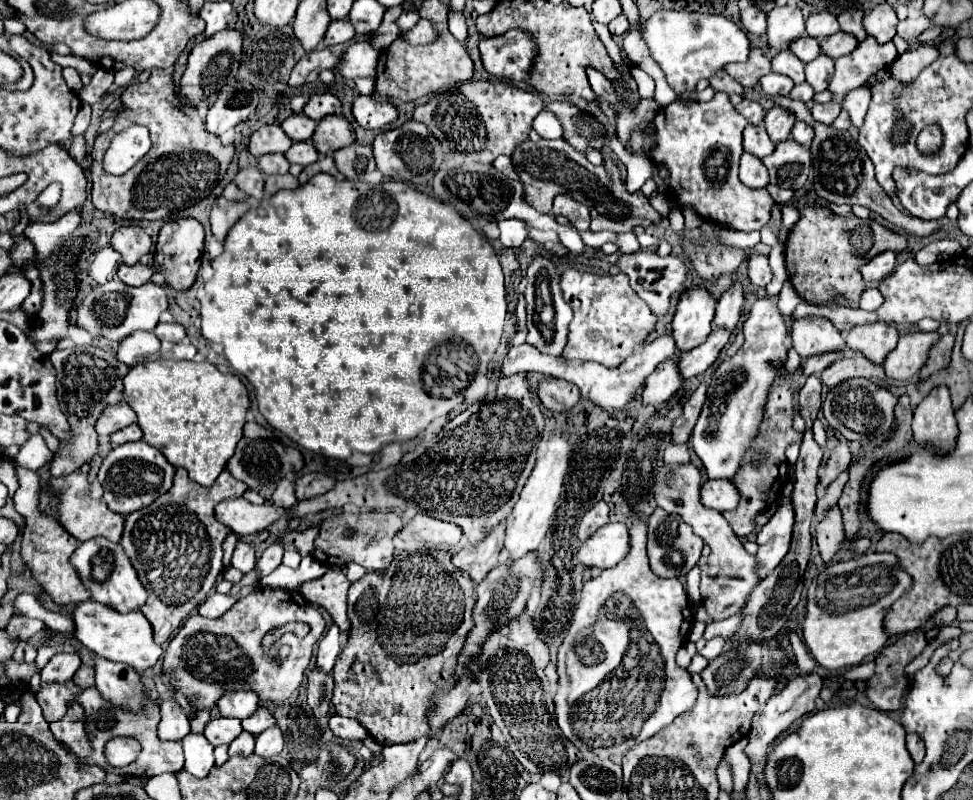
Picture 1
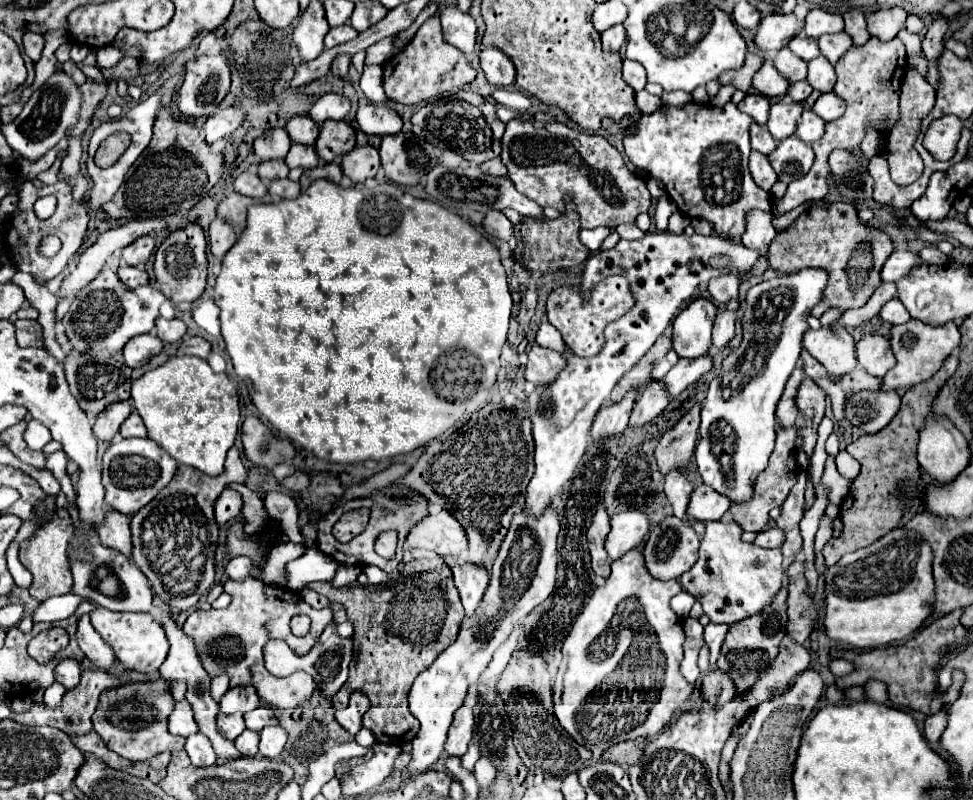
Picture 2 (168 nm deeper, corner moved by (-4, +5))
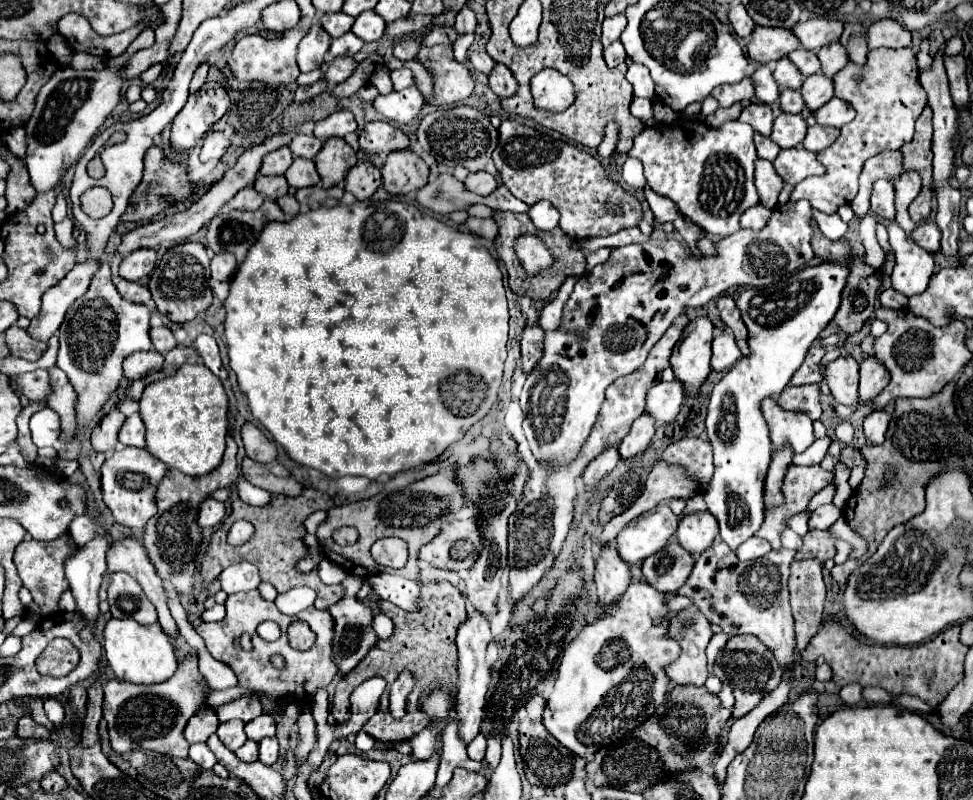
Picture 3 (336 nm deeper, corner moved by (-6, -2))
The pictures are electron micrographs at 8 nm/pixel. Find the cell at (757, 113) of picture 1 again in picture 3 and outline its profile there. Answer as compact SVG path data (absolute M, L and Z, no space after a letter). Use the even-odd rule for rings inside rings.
M750 103L748 107L742 109L738 119L742 123L752 125L762 135L770 135L770 131L772 131L772 109L770 109L770 105Z

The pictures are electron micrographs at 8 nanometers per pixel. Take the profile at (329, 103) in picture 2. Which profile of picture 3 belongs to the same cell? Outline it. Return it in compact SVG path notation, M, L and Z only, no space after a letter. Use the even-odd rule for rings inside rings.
M342 109L342 111L334 111L332 115L320 119L314 127L314 135L320 141L326 141L328 137L344 137L348 133L356 131L356 119L350 111Z

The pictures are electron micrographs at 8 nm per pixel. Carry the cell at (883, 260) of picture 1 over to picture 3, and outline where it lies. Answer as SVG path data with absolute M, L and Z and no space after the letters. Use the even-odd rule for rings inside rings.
M898 223L888 227L890 245L896 257L896 265L892 271L892 287L908 297L918 295L928 287L928 281L934 273L934 259L928 251L908 241Z

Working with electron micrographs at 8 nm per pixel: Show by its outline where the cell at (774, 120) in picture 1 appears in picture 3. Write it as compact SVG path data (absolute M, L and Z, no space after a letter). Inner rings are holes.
M782 113L774 119L774 127L772 127L772 135L770 139L780 145L782 149L790 149L796 147L798 143L802 143L802 139L806 137L806 121L802 115L788 115Z

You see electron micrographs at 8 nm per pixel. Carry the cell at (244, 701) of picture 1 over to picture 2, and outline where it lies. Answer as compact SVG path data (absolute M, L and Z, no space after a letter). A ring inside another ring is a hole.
M230 688L222 700L220 700L220 712L222 714L234 714L234 712L250 712L260 706L258 694L254 688Z

